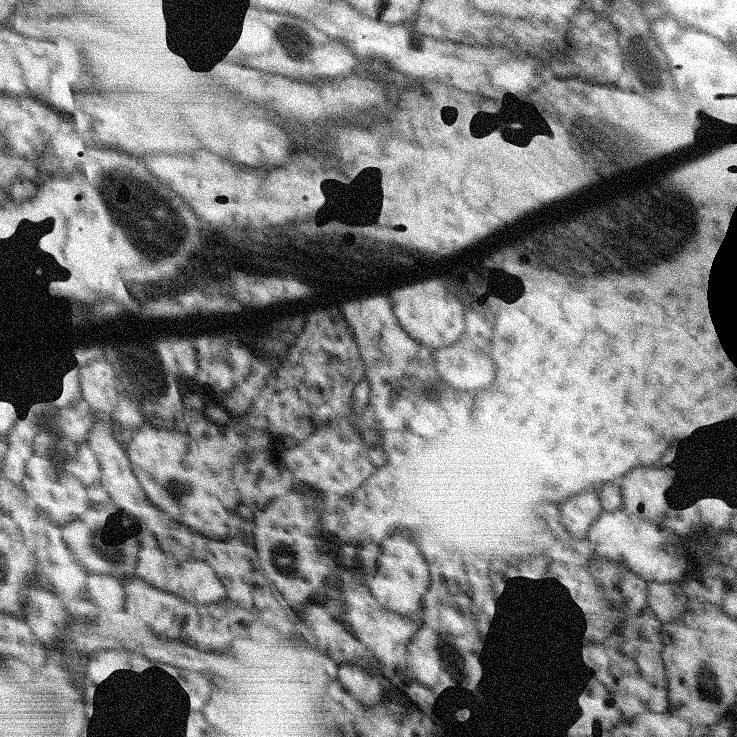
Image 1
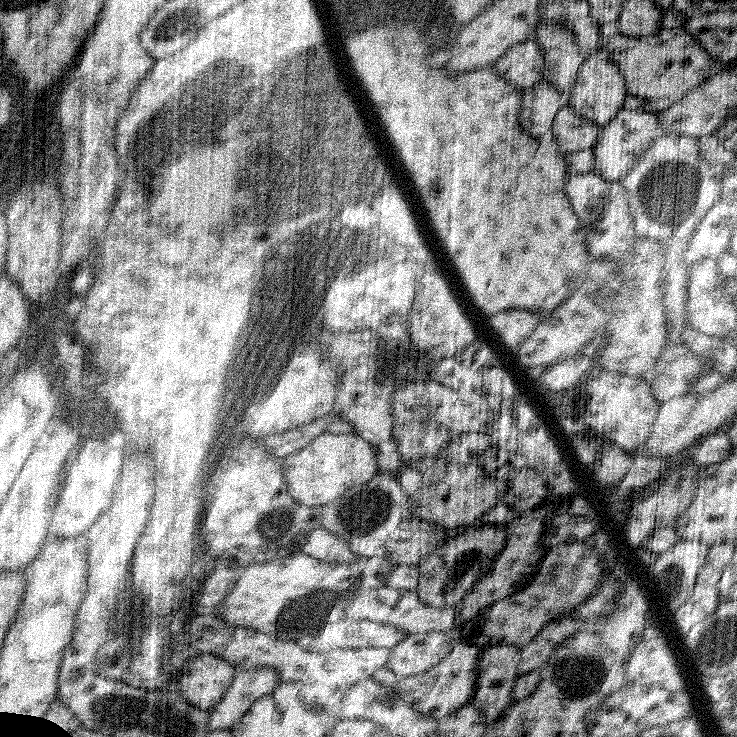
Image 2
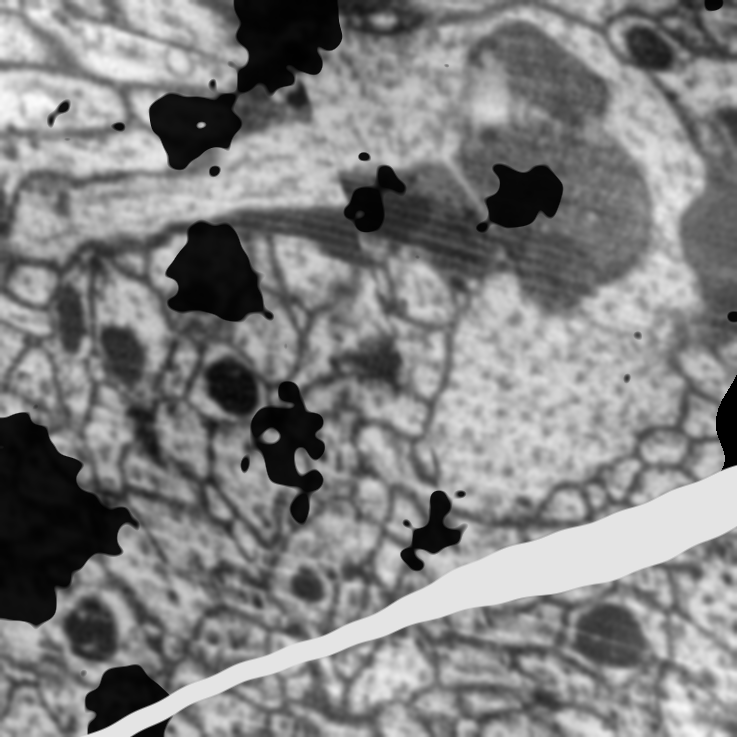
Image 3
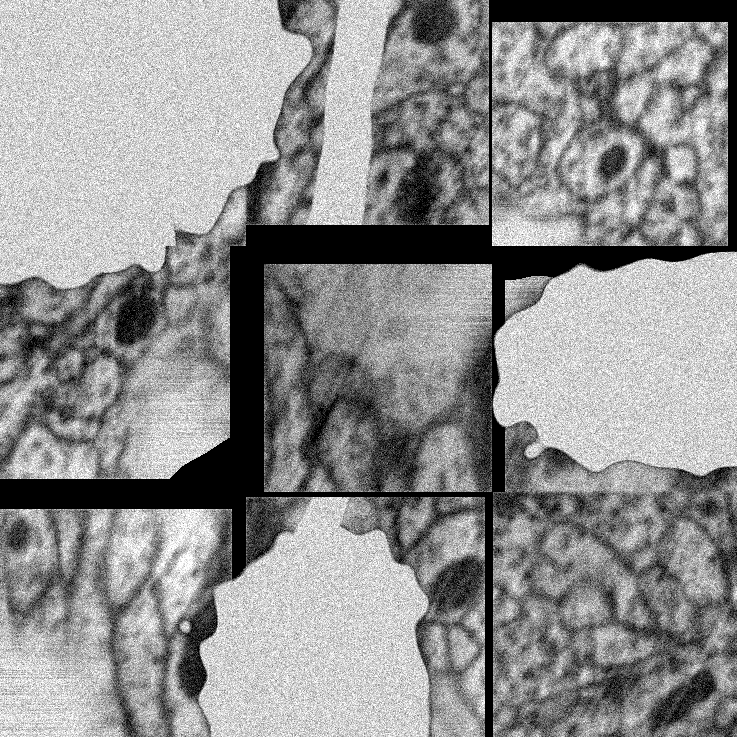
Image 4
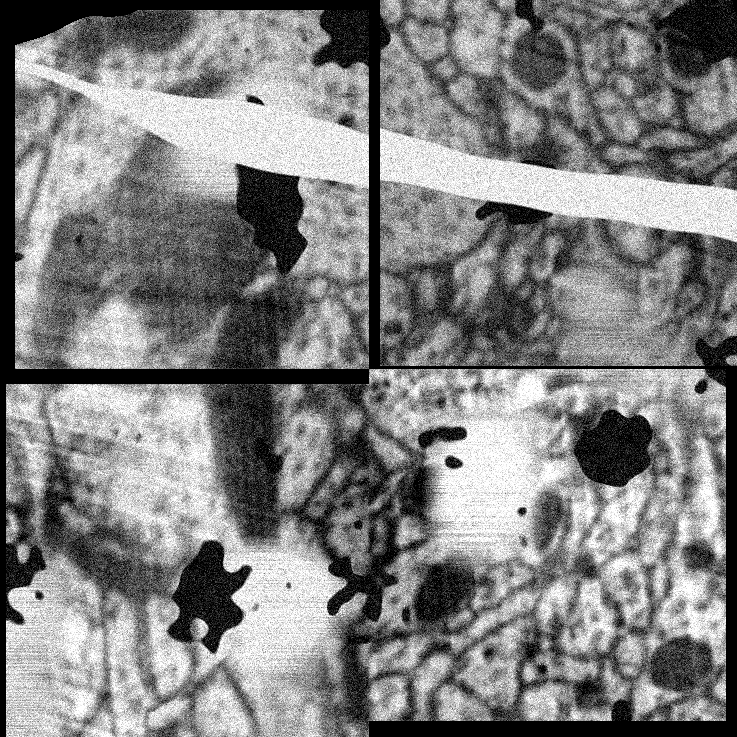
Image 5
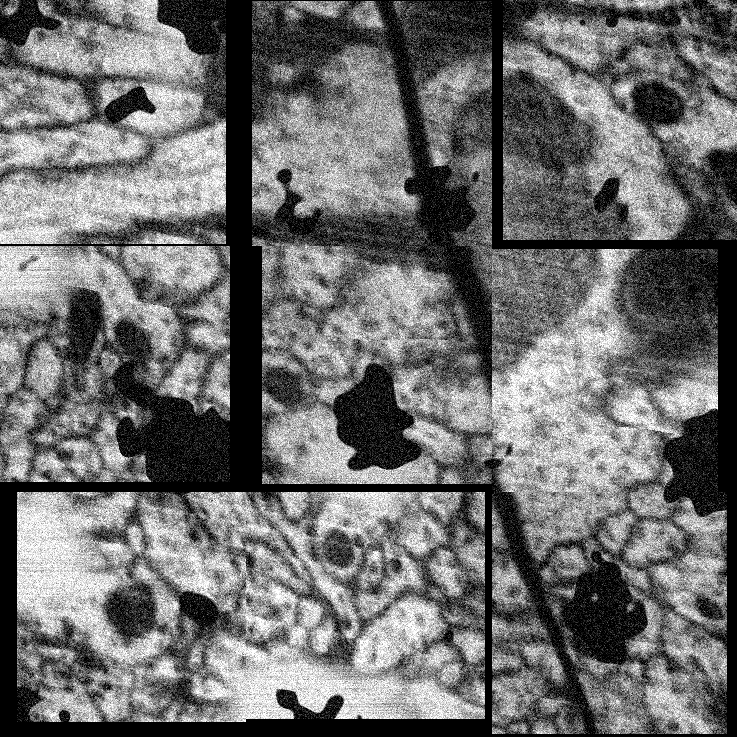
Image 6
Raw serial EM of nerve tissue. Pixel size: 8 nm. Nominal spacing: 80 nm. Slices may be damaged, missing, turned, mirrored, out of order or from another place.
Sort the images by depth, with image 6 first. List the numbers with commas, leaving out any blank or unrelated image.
6, 3, 2, 5, 1, 4

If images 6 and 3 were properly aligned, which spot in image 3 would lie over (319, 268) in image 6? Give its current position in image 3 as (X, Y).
(297, 264)

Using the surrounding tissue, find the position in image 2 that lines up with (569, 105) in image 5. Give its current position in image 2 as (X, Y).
(668, 253)

